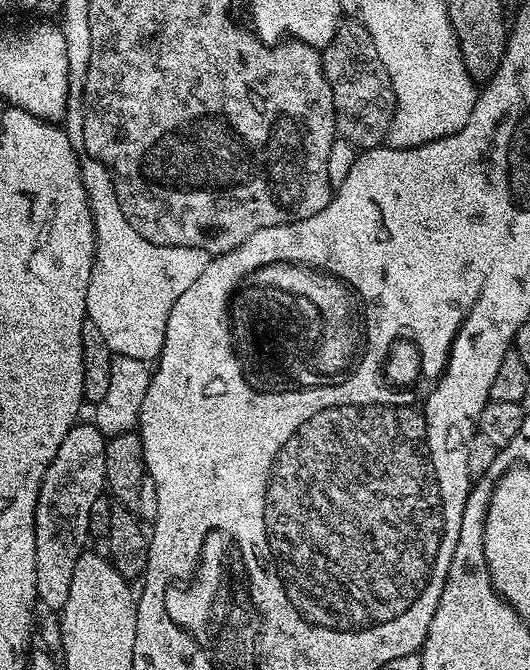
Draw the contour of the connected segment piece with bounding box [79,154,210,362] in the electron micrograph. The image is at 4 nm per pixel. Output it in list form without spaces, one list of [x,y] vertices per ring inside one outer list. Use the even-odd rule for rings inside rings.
[[[87,154],[79,157],[80,178],[92,211],[96,249],[86,290],[87,319],[98,326],[106,346],[115,355],[145,362],[159,357],[164,348],[166,322],[182,293],[206,270],[210,259],[206,250],[186,246],[158,246],[142,238],[122,214],[114,182],[102,166]]]

